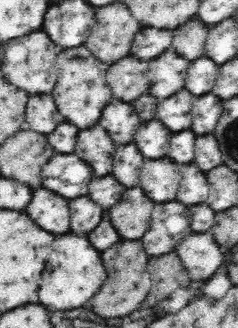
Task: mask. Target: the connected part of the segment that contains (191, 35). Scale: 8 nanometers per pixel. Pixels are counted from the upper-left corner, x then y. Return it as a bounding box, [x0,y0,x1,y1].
[172,19,208,59]

